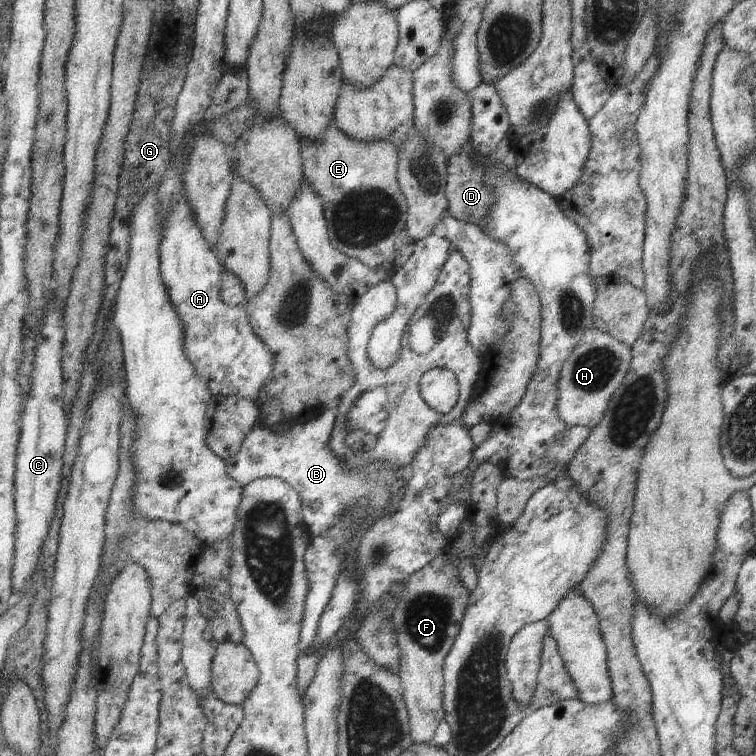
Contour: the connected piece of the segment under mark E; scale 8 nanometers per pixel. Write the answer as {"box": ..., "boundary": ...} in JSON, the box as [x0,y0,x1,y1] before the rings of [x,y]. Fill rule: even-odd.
{"box":[302,121,416,274],"boundary":[[[335,121],[327,129],[326,139],[322,143],[305,140],[302,143],[304,174],[307,182],[322,198],[333,246],[367,266],[383,267],[394,274],[407,264],[416,249],[416,242],[408,230],[408,200],[398,179],[399,159],[399,150],[393,143],[357,142],[339,130]]]}

